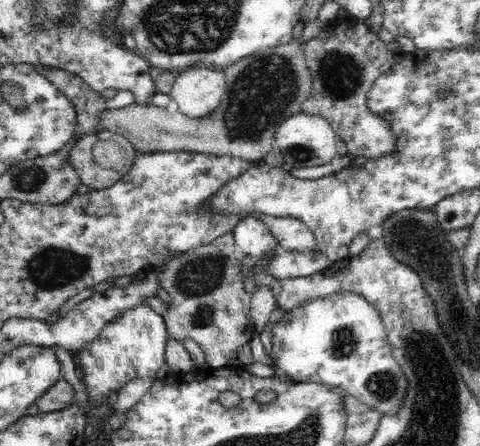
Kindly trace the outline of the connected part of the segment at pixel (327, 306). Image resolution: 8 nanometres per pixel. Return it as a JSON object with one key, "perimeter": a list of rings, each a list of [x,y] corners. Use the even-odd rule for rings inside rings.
{"perimeter":[[[335,292],[325,298],[309,298],[305,304],[284,312],[272,331],[273,351],[270,356],[277,365],[277,376],[287,375],[295,381],[317,382],[346,390],[347,395],[354,396],[381,415],[393,414],[403,406],[407,396],[407,376],[393,357],[382,316],[360,294]]]}

